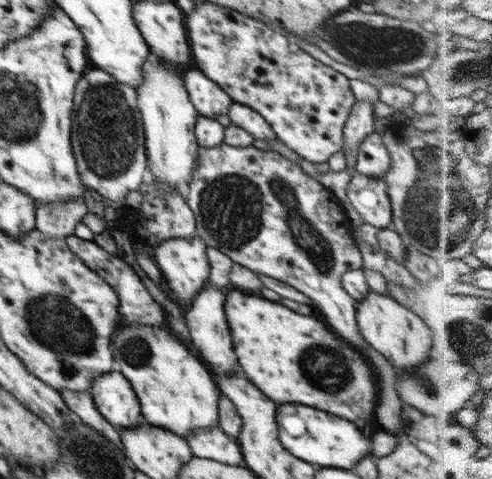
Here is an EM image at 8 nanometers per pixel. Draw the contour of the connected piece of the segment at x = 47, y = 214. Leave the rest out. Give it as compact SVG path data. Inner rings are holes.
M84 198L41 203L36 208L36 228L54 239L73 235L77 222L87 214Z

